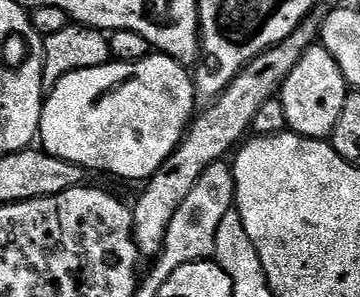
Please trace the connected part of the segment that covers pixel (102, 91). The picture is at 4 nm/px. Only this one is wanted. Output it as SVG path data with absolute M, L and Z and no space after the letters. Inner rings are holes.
M153 52L141 61L117 61L66 75L45 96L38 141L44 152L80 165L85 171L97 169L124 181L144 183L176 150L197 105L196 85L189 70L165 53Z

